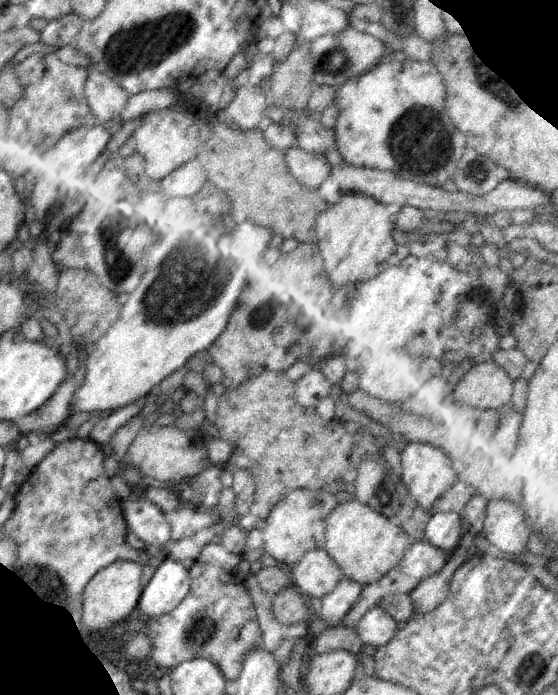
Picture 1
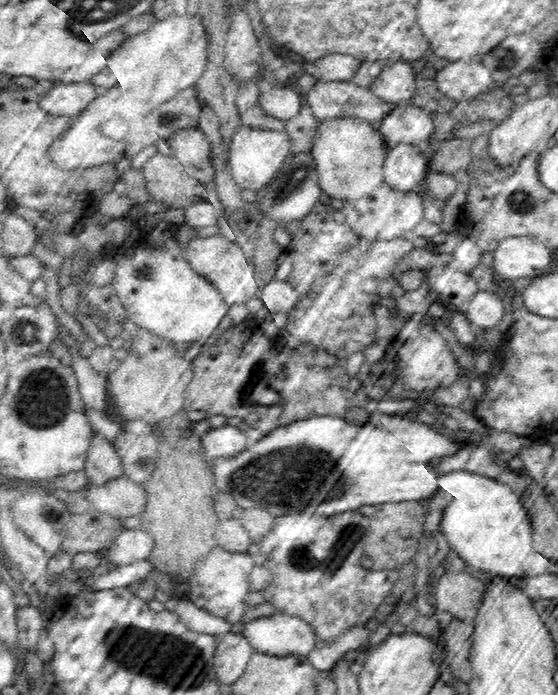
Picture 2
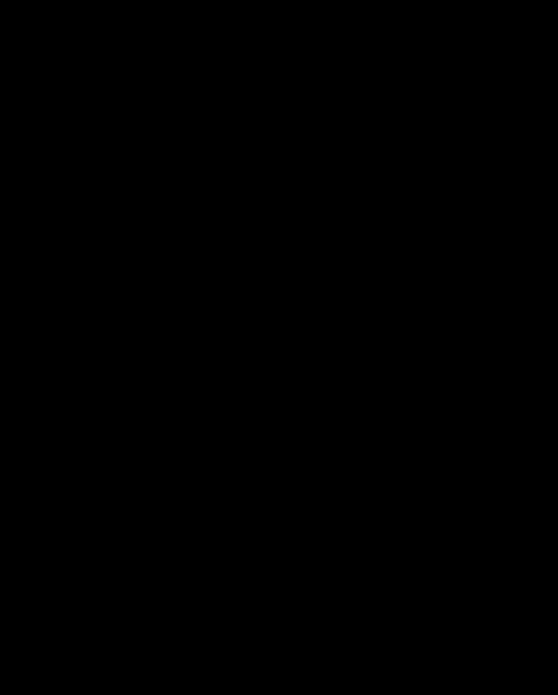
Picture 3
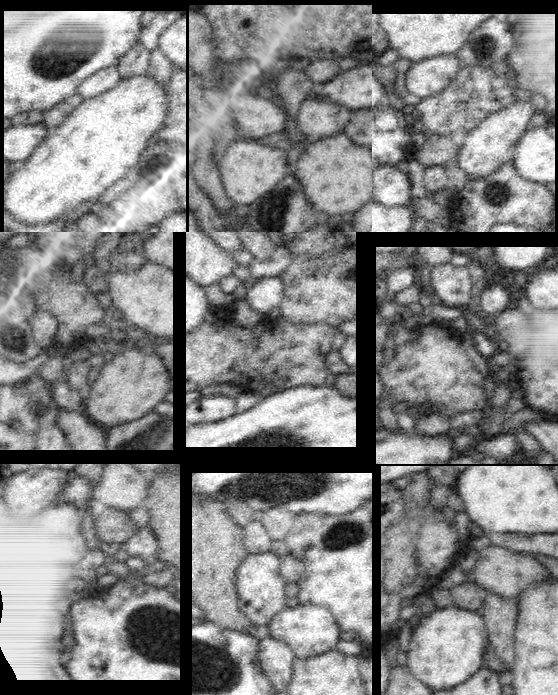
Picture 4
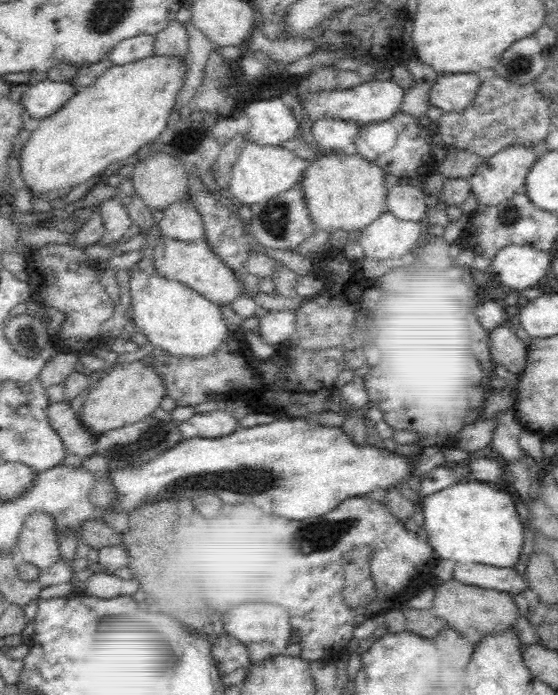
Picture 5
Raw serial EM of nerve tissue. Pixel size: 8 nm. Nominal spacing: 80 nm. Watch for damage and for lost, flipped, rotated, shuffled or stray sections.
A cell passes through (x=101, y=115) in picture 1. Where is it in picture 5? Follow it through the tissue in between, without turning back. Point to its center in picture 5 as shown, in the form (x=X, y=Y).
(x=232, y=659)

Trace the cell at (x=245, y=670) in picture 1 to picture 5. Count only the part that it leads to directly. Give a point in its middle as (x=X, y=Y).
(x=498, y=178)

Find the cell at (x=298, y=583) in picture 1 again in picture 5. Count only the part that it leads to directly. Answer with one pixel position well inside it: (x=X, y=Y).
(x=405, y=202)

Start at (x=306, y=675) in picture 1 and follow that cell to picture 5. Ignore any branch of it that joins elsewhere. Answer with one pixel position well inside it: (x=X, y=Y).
(x=451, y=93)

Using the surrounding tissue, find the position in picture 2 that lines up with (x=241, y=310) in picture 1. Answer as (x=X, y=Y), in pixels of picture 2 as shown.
(x=290, y=418)

